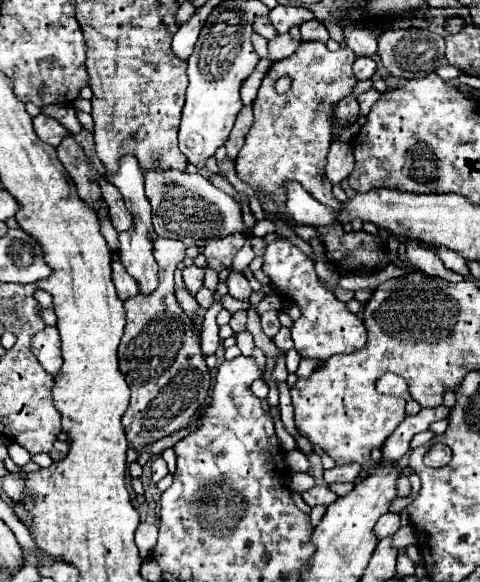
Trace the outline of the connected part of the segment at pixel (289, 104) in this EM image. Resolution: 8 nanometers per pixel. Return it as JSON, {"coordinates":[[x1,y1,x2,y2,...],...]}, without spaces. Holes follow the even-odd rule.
{"coordinates":[[301,42,297,52,271,66,261,82,259,94,253,102,255,122,247,132,245,144,235,160,237,176,255,188,265,188,279,198,283,196,283,182,297,180,321,204,337,210,341,204,331,194,331,184,325,180,325,160,331,146,331,114,335,102,349,96,357,78,351,70,355,54,341,46,331,52,321,42],[303,66,303,69,299,69],[289,74,293,86,287,94,277,94,273,84,279,76]]}

